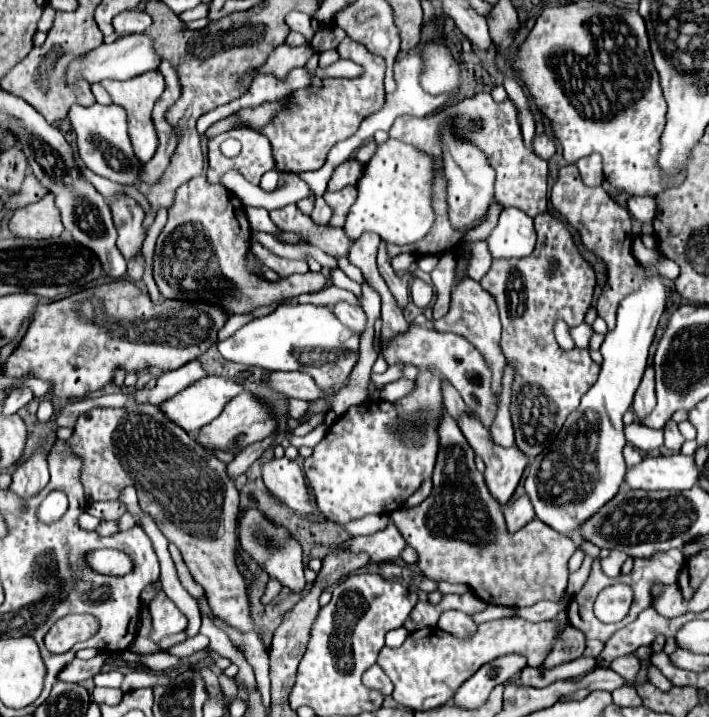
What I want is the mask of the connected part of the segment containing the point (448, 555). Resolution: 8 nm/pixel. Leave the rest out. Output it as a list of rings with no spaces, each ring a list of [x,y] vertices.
[[[447,413],[439,423],[439,439],[431,497],[413,509],[403,507],[391,513],[407,543],[417,549],[423,575],[433,581],[465,583],[491,605],[519,609],[543,599],[559,601],[567,591],[567,561],[575,553],[575,543],[539,519],[509,535],[503,511],[489,495],[483,475],[475,467],[475,453]]]

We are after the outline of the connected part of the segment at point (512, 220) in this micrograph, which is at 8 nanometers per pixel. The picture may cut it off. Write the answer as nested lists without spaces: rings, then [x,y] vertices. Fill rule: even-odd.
[[[515,207],[503,209],[497,227],[487,239],[489,251],[495,259],[525,257],[535,249],[535,241],[537,233],[533,227],[533,219]]]

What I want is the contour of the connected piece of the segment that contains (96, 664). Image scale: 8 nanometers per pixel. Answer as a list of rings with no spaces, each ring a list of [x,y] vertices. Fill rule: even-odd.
[[[99,653],[97,657],[93,657],[89,661],[81,661],[81,659],[75,657],[73,661],[69,661],[63,667],[63,671],[59,671],[57,679],[67,681],[67,683],[83,683],[83,681],[95,677],[101,671],[105,661],[107,661],[107,655],[103,655],[103,653]]]

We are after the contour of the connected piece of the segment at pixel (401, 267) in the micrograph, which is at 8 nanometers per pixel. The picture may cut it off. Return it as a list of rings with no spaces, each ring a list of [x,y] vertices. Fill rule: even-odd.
[[[397,255],[397,257],[391,259],[391,265],[393,265],[393,269],[395,269],[397,273],[405,273],[405,271],[411,267],[413,261],[415,261],[413,255]]]

